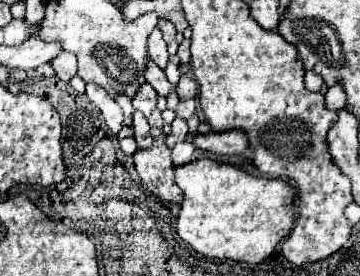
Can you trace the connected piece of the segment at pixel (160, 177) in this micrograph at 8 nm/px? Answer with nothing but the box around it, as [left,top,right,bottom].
[133,129,181,203]

